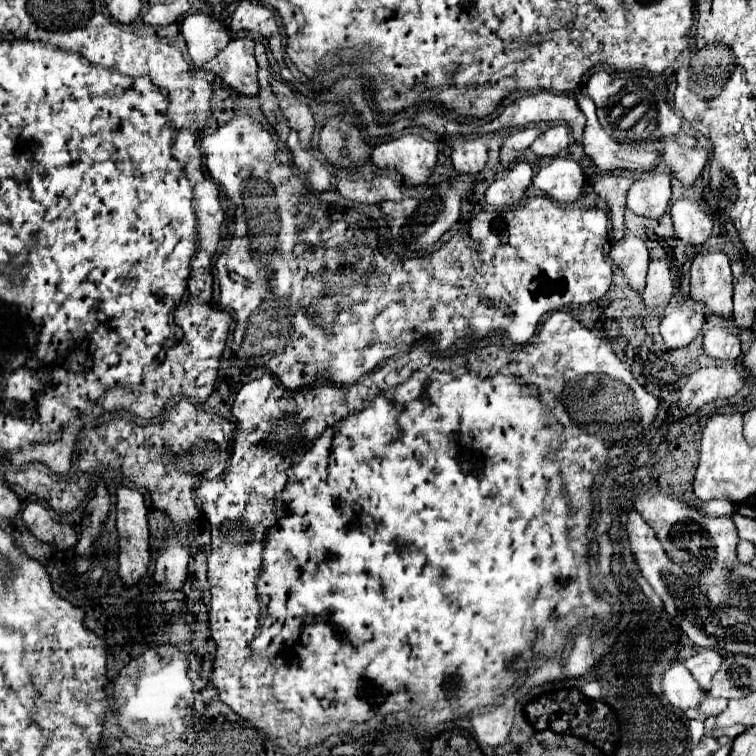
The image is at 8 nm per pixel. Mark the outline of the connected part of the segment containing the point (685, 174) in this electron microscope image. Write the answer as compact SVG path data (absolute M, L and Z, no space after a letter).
M665 141L663 149L663 159L673 171L673 175L681 181L681 185L689 187L695 183L695 179L701 175L705 163L709 157L709 149L703 145L697 147L687 147L677 141Z

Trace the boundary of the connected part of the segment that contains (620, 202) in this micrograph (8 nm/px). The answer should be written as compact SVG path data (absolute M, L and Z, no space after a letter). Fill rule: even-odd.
M605 173L605 175L595 175L593 179L593 189L595 193L607 203L609 207L609 219L613 227L613 237L621 239L625 235L625 225L623 225L623 213L625 213L625 197L627 189L631 187L633 177L627 173Z

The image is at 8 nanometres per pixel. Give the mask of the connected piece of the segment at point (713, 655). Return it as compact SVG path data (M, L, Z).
M701 651L701 653L697 653L697 655L693 655L693 657L689 657L689 659L685 659L683 661L683 665L691 671L691 675L693 675L693 679L699 683L699 687L703 689L703 691L709 691L709 687L711 687L711 677L713 677L713 673L717 671L717 667L721 665L721 655L717 653L717 651Z

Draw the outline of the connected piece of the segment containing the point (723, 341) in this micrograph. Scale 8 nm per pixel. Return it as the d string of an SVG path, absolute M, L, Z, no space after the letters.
M713 319L703 333L703 349L709 357L721 361L733 361L741 353L737 329L725 325L725 319Z

